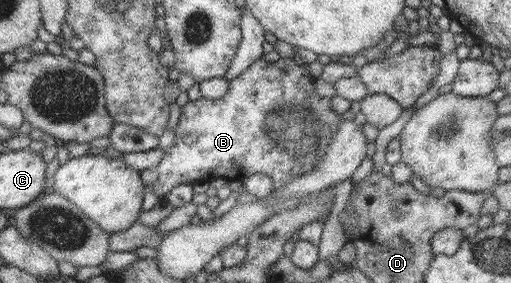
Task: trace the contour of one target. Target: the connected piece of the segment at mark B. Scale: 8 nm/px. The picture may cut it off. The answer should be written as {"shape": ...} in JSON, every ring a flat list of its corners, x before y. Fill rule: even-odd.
{"shape":[[262,56,242,71,242,74,231,79,228,91,220,98,186,100,179,110,179,119,174,128,174,143,163,150,162,160,156,168,141,171,144,188,149,186,159,200,163,200,167,192,177,184,193,185,218,177,243,179,254,173,269,176,273,190,280,190,292,182,295,176,309,172,322,160,342,118,341,114,330,107,330,97,314,92,314,78,304,65,295,64,292,57,280,57,275,62,268,62]]}

